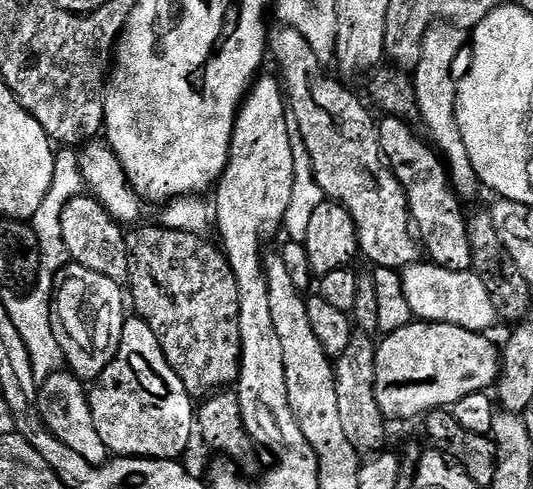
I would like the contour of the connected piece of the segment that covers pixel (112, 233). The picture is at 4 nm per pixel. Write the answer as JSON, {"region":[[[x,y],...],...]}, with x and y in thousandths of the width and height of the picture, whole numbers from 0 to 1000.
{"region":[[[154,397],[133,405],[126,421],[118,421],[118,495],[128,530],[135,538],[156,544],[163,552],[178,552],[178,560],[193,560],[193,569],[208,569],[216,579],[233,583],[242,571],[242,530],[235,501],[236,468],[214,450],[210,438],[186,415],[180,401]]]}

